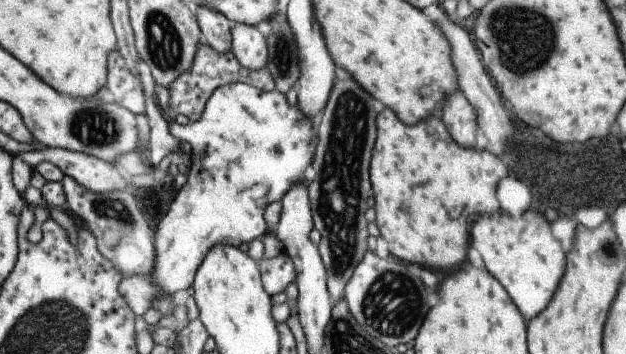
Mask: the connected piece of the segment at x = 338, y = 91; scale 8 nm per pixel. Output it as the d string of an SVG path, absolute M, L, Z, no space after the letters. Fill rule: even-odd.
M338 72L321 112L313 144L308 147L313 148L314 157L305 175L309 180L307 194L313 226L320 234L317 252L325 268L330 304L335 306L335 302L344 298L345 284L367 248L368 222L363 213L368 208L367 196L372 196L367 168L375 140L375 116L381 108L373 104L371 96L353 78L345 78L344 73Z

